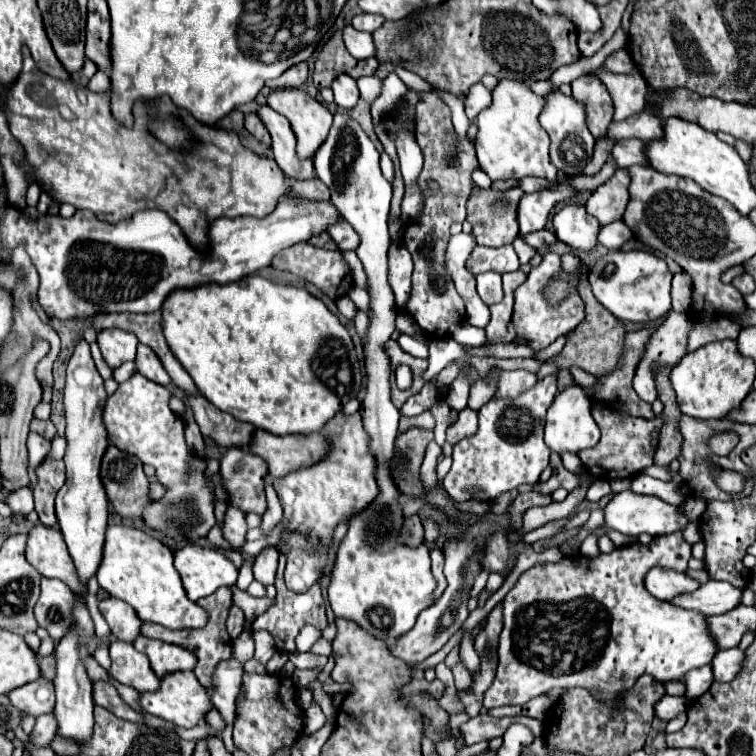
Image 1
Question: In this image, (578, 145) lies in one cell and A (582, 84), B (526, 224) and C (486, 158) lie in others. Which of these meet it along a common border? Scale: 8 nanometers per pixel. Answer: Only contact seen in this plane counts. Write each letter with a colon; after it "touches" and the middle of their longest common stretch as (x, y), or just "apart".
A: touches (585, 116)
B: touches (568, 174)
C: touches (549, 138)

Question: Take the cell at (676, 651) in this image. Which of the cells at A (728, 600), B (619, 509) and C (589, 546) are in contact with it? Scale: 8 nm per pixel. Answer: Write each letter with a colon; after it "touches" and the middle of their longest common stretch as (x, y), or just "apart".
A: touches (690, 609)
B: touches (668, 533)
C: touches (588, 556)

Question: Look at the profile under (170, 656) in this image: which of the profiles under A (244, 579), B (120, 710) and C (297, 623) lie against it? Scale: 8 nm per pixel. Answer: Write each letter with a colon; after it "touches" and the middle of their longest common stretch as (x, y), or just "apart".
A: apart
B: apart
C: apart

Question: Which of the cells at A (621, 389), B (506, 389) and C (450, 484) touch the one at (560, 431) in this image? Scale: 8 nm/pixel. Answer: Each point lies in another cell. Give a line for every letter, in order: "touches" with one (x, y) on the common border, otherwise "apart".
A: touches (586, 395)
B: apart
C: touches (544, 424)

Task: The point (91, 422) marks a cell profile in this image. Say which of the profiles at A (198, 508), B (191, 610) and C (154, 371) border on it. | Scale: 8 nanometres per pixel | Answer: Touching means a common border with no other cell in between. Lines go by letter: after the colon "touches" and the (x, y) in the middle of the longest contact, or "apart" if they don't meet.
A: touches (104, 422)
B: touches (102, 548)
C: apart

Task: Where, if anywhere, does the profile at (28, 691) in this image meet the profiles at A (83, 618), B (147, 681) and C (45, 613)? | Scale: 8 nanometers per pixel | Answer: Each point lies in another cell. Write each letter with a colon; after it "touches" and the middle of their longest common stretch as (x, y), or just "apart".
A: touches (55, 696)
B: apart
C: apart

